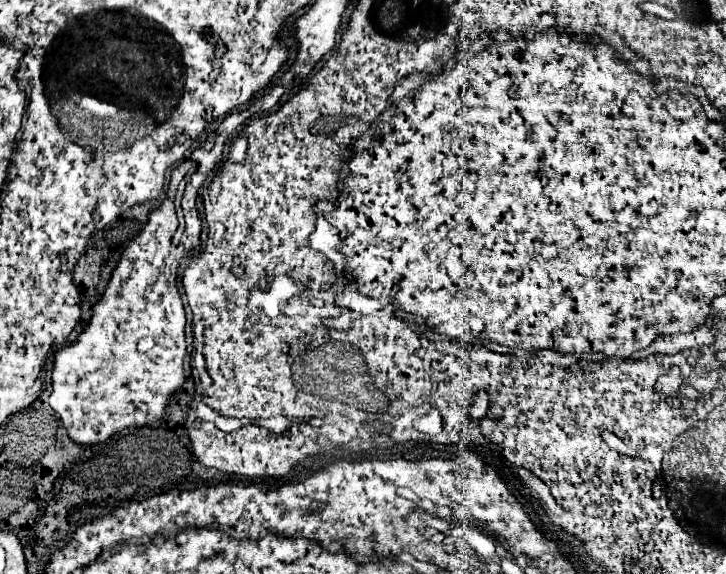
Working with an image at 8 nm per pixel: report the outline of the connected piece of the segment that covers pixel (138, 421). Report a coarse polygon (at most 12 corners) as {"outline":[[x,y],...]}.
{"outline":[[196,149],[177,230],[167,198],[129,242],[79,338],[49,406],[97,444],[165,414],[185,382],[177,268],[197,248]]}

